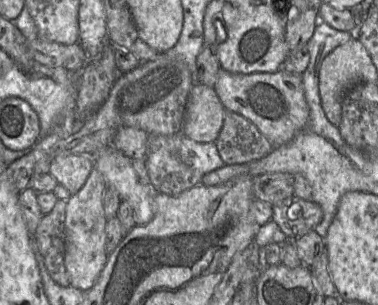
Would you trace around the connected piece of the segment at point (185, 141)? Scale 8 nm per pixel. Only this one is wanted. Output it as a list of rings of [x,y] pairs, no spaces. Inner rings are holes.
[[[182,136],[179,156],[185,164],[198,170],[203,176],[225,165],[215,142],[198,143],[185,136]]]

